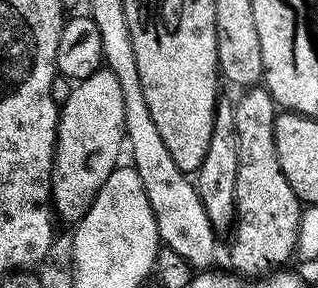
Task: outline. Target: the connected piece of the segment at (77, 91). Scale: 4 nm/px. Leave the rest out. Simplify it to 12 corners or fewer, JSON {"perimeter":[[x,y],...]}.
{"perimeter":[[91,73],[60,104],[53,209],[76,225],[119,166],[115,73]]}

